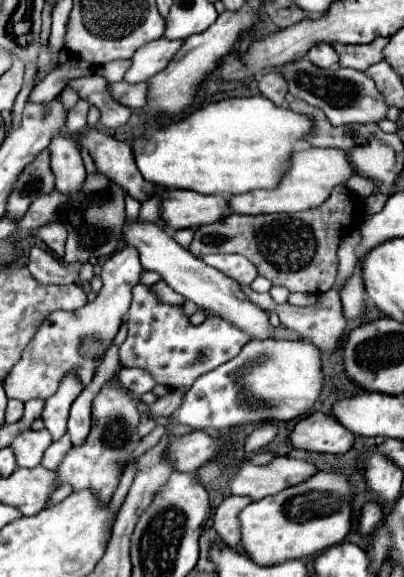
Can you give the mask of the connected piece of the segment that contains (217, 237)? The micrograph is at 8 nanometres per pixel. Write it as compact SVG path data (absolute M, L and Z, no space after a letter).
M339 185L331 191L331 195L319 205L309 211L301 213L273 213L273 215L229 215L227 219L219 219L215 223L201 225L195 231L195 239L189 245L189 251L195 257L203 257L207 253L241 253L249 261L255 263L259 275L267 277L273 285L283 285L291 293L303 291L303 293L325 293L335 283L337 273L337 243L345 231L355 223L355 209L361 209L359 199L351 195L351 191L345 185Z

